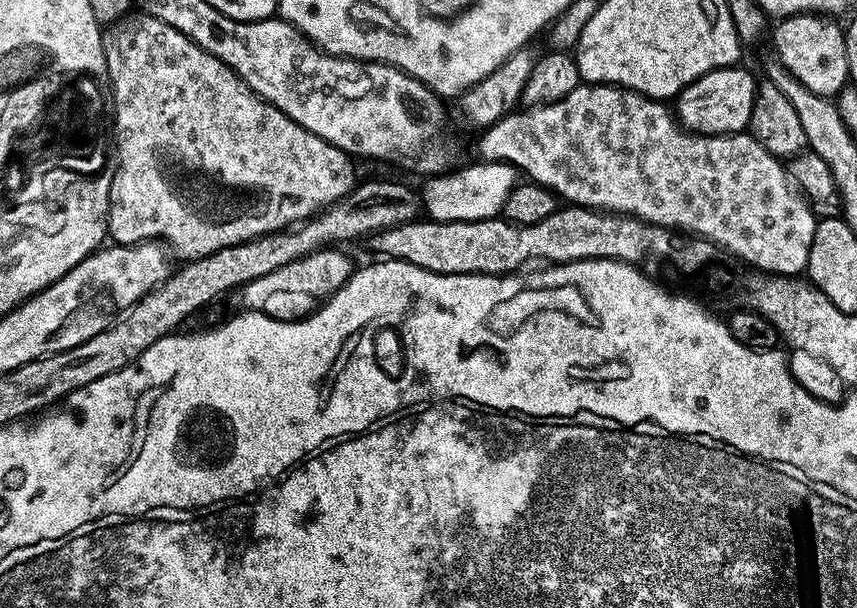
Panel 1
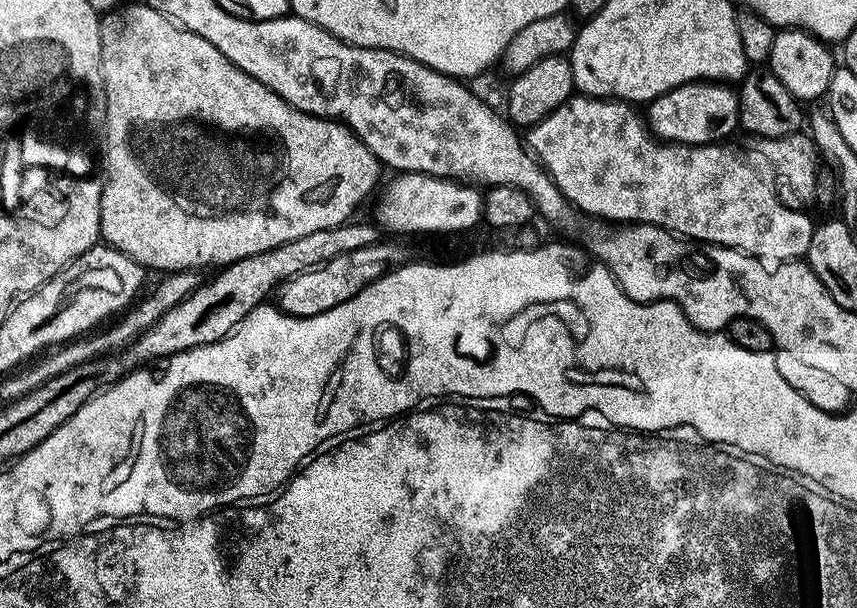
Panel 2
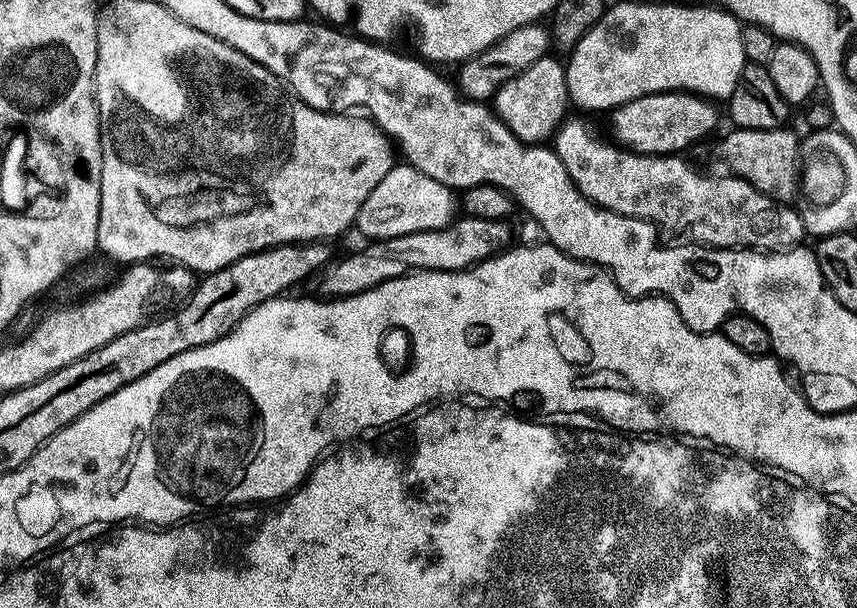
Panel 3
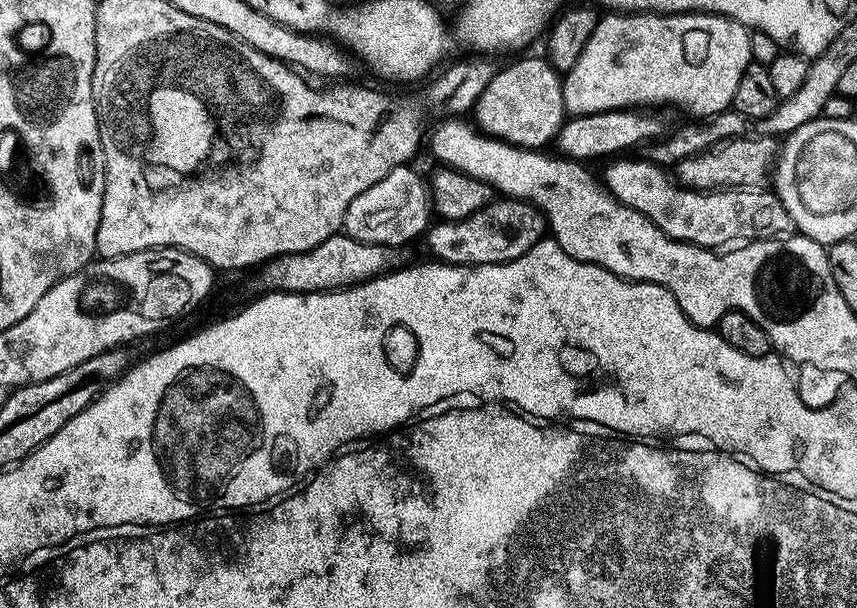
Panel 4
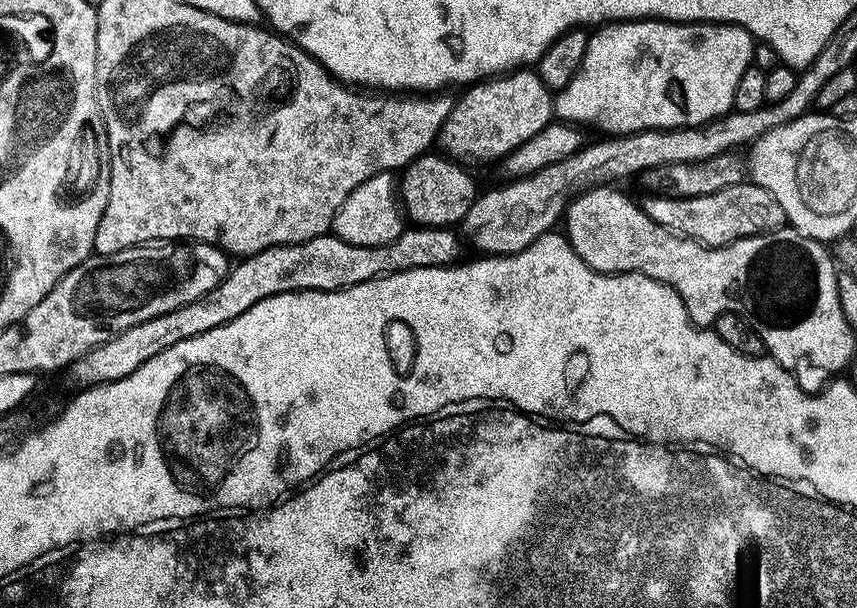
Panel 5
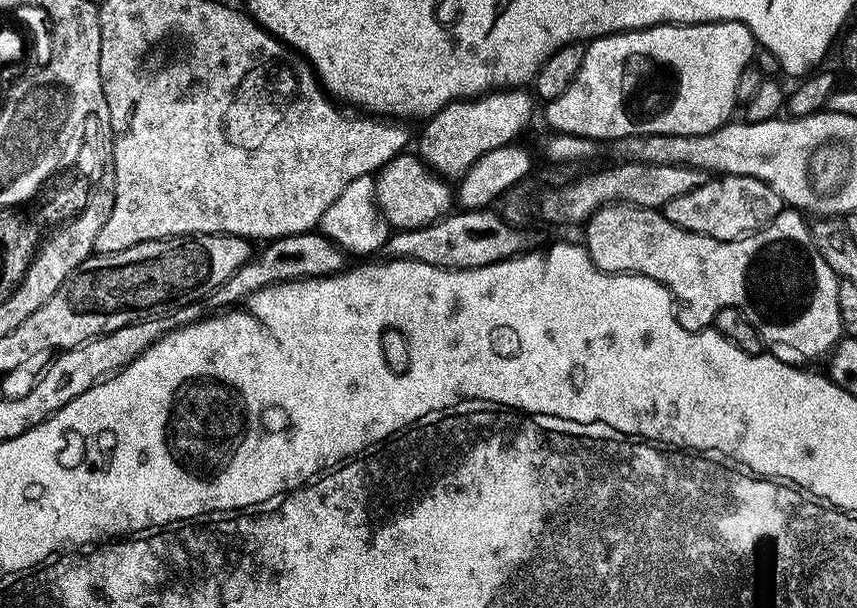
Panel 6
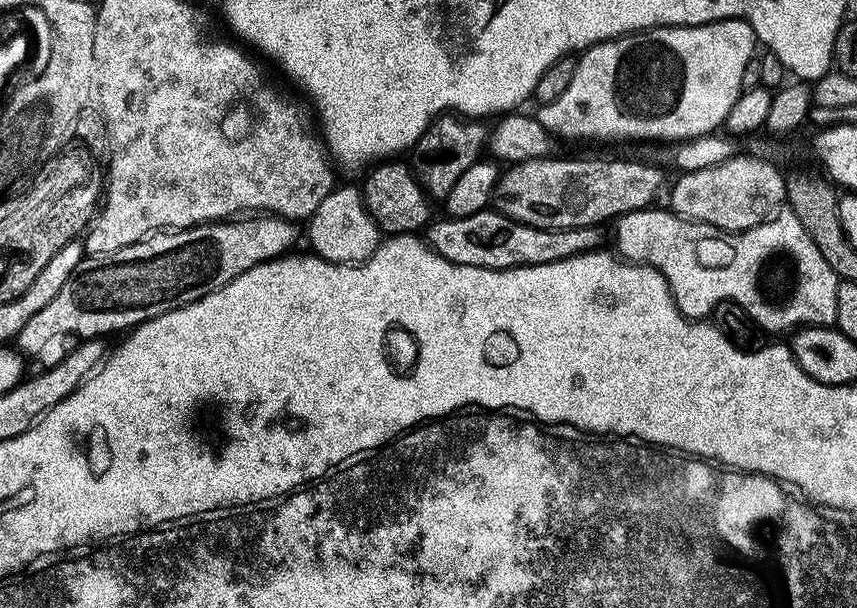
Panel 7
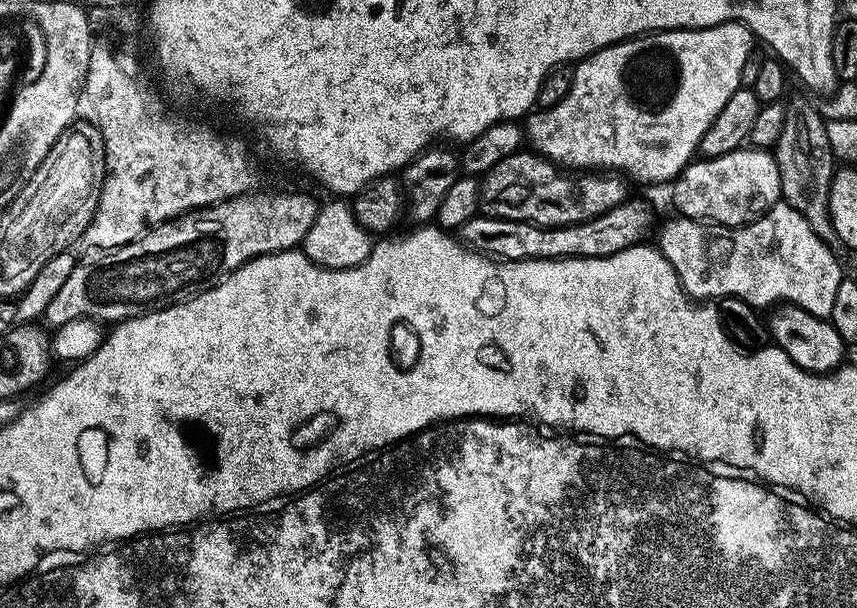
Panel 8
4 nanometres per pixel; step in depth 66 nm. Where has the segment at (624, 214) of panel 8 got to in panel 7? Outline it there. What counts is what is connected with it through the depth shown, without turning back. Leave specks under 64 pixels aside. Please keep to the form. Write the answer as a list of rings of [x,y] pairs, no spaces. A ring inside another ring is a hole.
[[[495,210],[476,214],[471,218],[454,220],[444,218],[444,221],[435,221],[426,232],[429,247],[437,254],[446,258],[453,265],[466,265],[471,268],[492,269],[495,272],[506,269],[533,268],[536,265],[550,265],[558,261],[572,260],[576,256],[596,254],[604,244],[603,231],[600,228],[579,228],[568,231],[544,231],[516,223]]]

